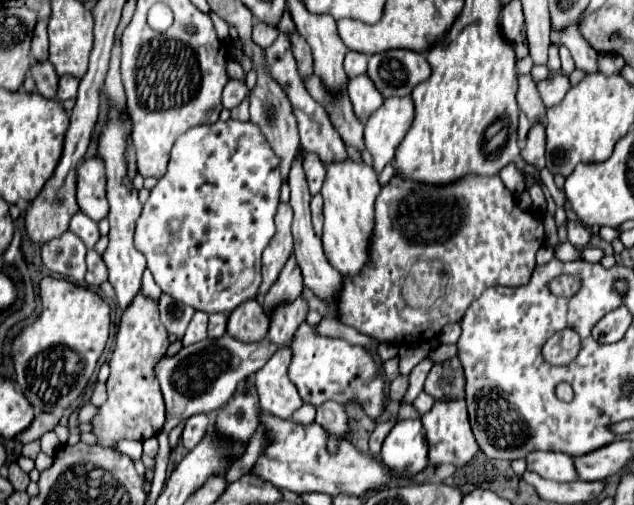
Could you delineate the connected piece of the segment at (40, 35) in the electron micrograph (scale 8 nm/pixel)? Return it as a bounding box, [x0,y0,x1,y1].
[32,19,48,63]

